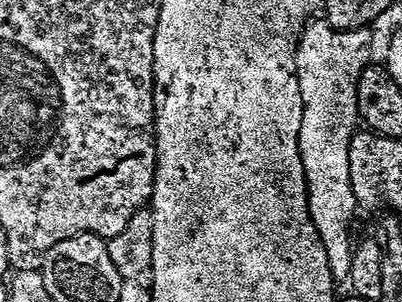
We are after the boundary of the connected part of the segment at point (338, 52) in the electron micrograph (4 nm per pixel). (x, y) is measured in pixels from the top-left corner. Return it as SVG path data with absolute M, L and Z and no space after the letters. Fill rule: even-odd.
M326 21L315 22L308 22L295 47L295 72L303 102L299 152L307 178L311 223L321 237L321 245L325 245L332 279L343 281L351 264L351 222L357 212L349 169L349 145L357 130L355 83L368 66L371 51L367 46L371 43L371 35L367 29L339 31Z

